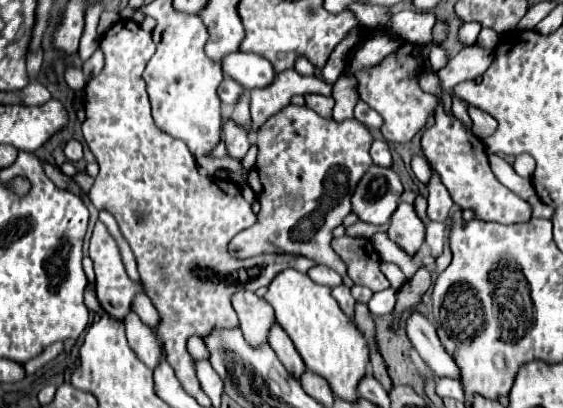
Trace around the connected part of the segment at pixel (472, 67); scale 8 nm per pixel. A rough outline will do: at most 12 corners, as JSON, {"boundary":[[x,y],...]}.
{"boundary":[[463,47],[439,71],[443,89],[477,79],[493,63],[491,49]]}

